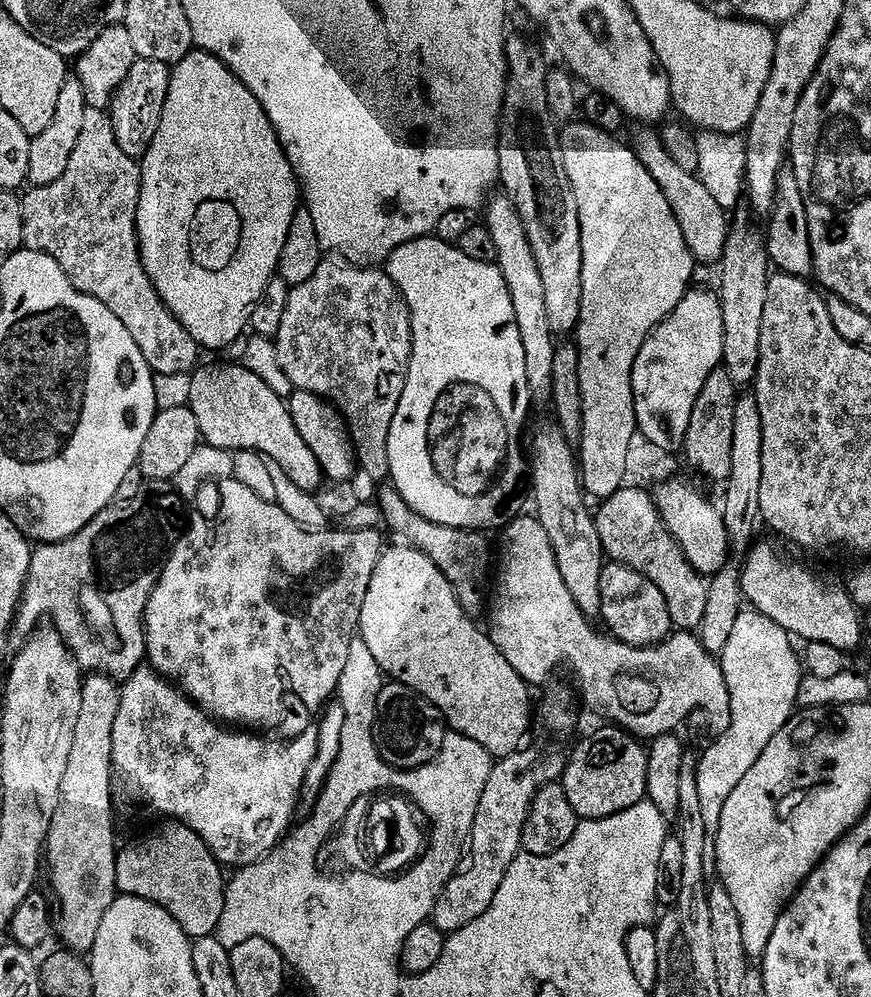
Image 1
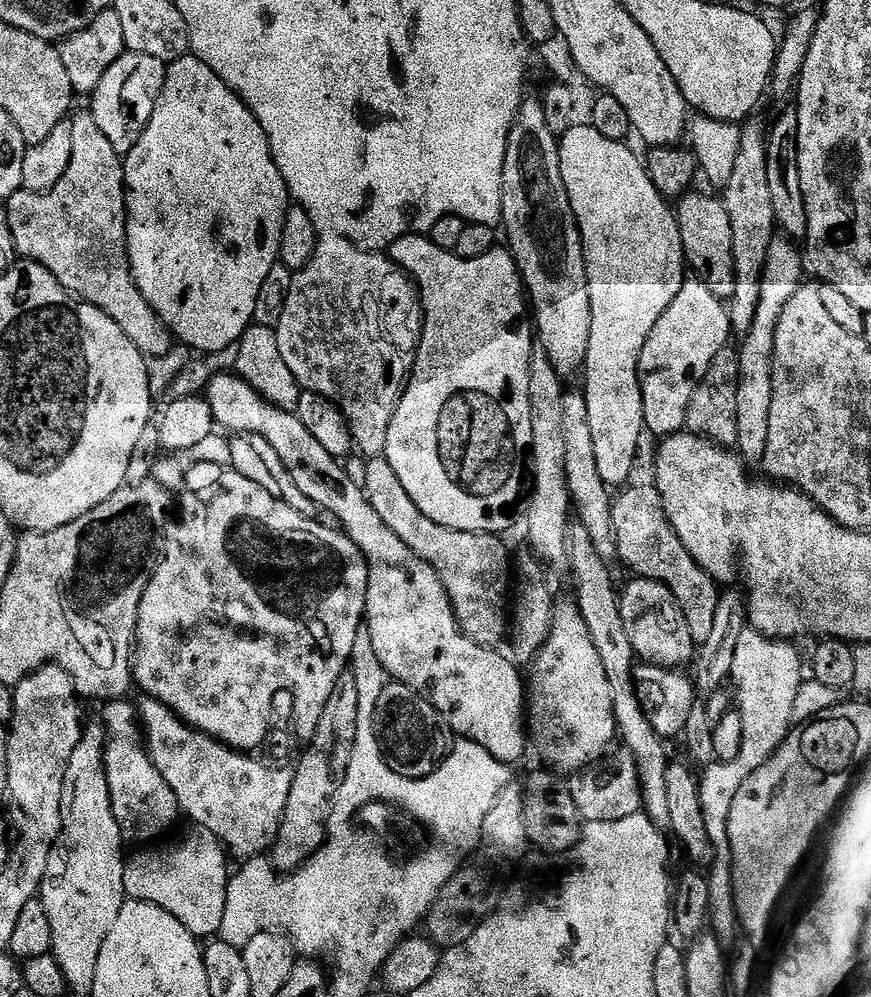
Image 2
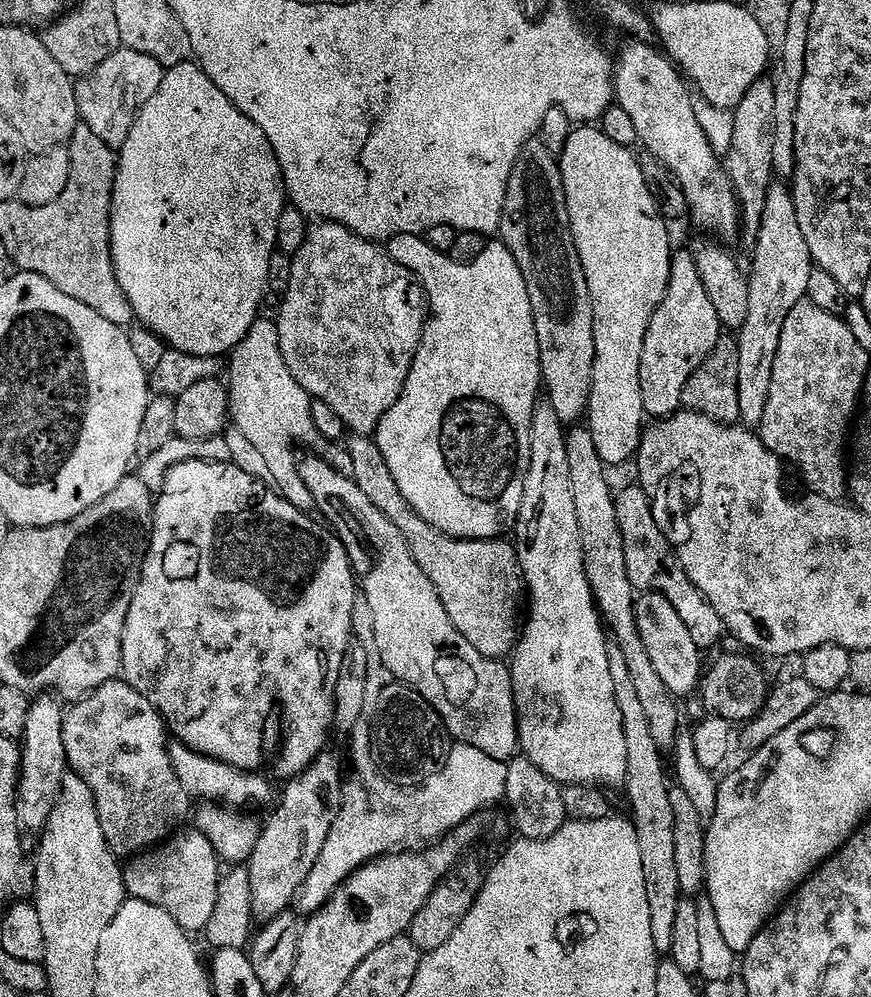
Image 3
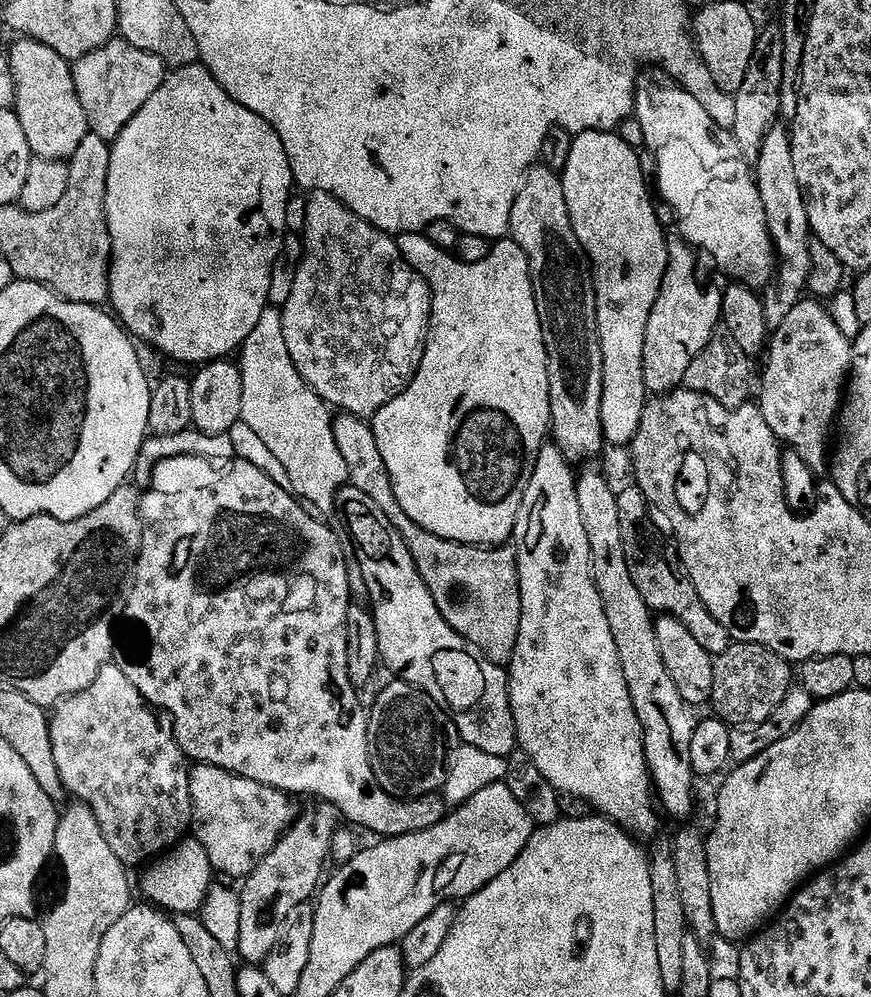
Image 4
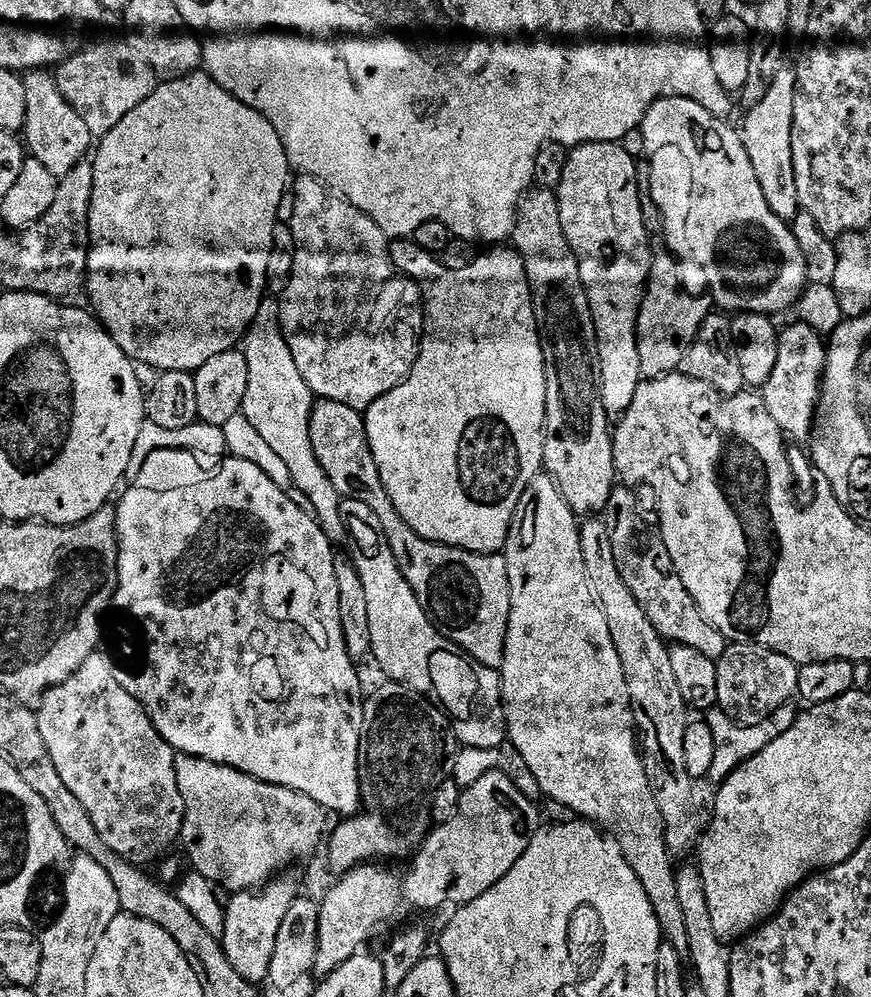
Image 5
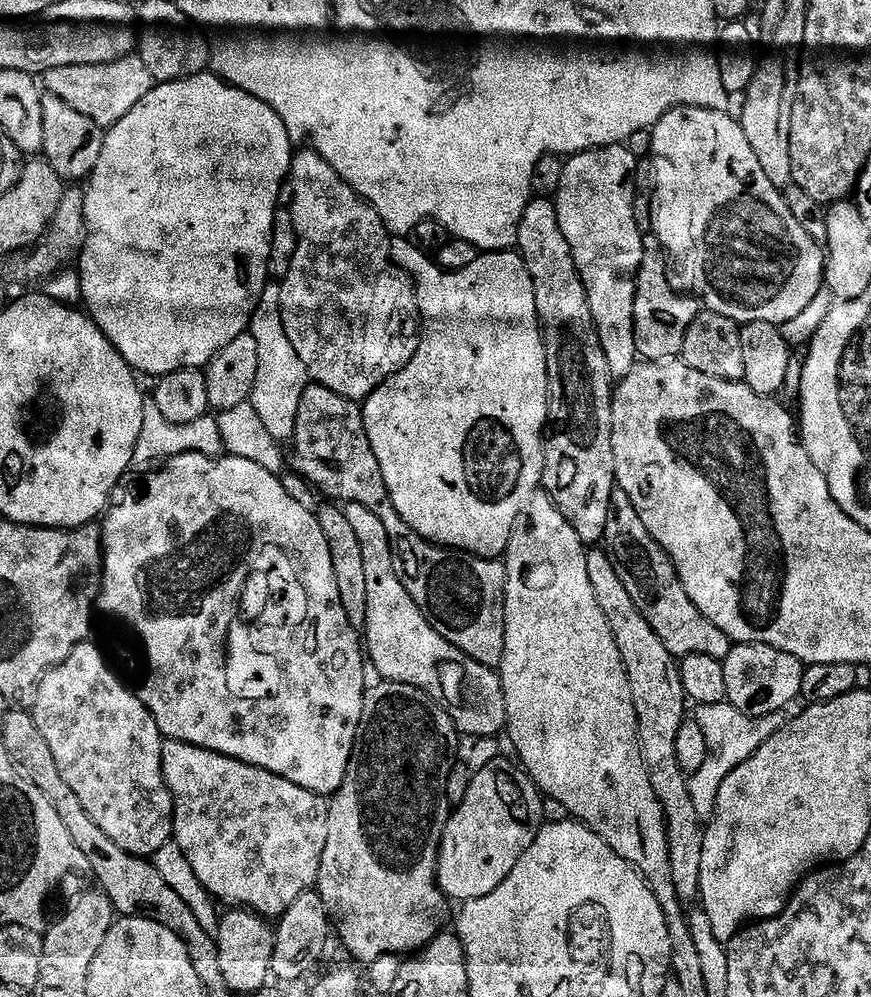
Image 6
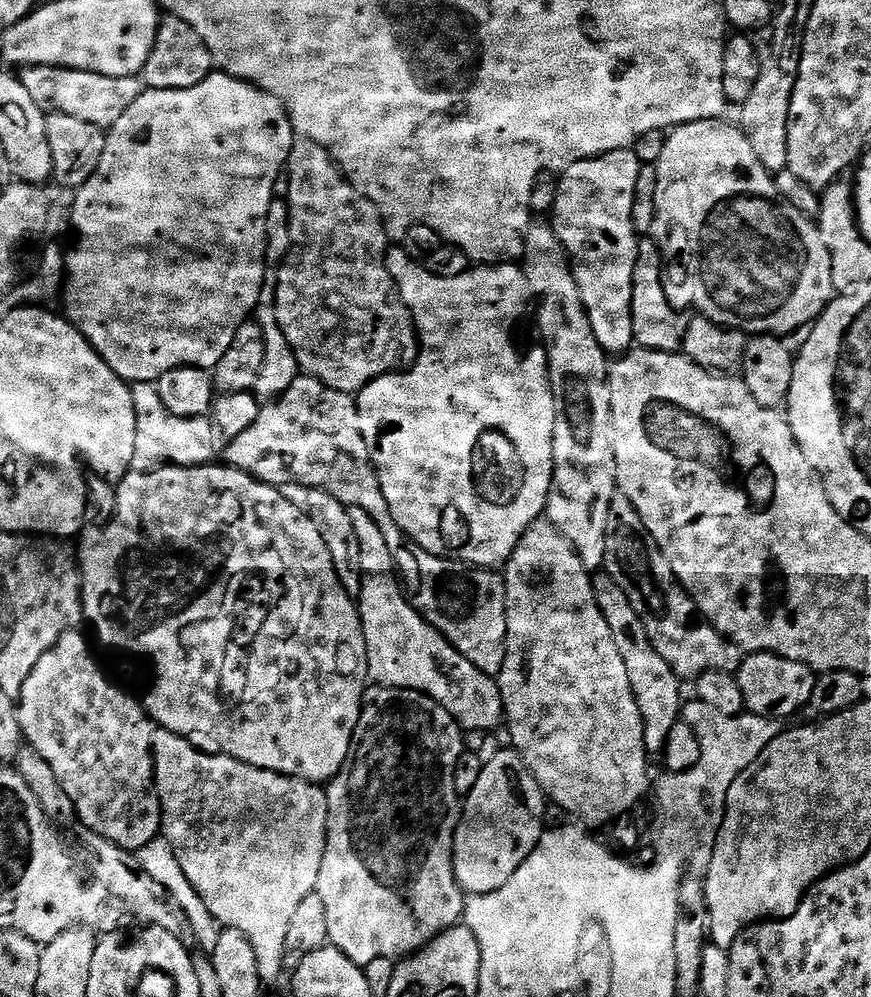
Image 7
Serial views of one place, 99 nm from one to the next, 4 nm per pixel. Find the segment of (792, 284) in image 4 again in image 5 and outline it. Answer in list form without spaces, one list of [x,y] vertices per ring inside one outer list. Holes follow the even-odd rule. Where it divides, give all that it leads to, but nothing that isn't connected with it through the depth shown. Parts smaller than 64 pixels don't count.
[[[785,66],[774,77],[769,90],[757,105],[748,111],[744,120],[742,135],[746,154],[750,154],[750,166],[758,174],[758,184],[770,208],[778,218],[791,222],[801,212],[798,198],[798,182],[794,178],[794,102],[796,101],[796,69]]]

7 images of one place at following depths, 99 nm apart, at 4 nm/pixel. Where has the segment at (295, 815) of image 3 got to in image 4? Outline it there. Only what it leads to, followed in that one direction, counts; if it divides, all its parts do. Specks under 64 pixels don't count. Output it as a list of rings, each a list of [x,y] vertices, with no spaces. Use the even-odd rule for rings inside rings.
[[[312,802],[305,812],[303,809],[297,815],[274,850],[259,860],[255,870],[243,881],[244,888],[239,889],[242,922],[236,952],[245,965],[263,965],[270,950],[274,950],[274,942],[278,942],[278,934],[282,934],[286,917],[297,906],[309,903],[317,895],[325,875],[324,863],[334,852],[339,824],[342,824],[342,817],[334,805]]]

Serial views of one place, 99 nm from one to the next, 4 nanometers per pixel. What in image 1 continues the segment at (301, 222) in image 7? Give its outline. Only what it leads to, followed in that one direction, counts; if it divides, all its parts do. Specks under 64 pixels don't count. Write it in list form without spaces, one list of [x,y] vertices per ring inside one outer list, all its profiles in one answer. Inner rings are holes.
[[[324,258],[306,282],[289,291],[286,314],[274,341],[278,360],[293,389],[313,392],[333,404],[348,423],[348,433],[356,445],[358,468],[369,473],[377,482],[387,481],[390,426],[406,386],[408,359],[412,357],[412,315],[387,271],[376,266],[349,264],[340,258]]]

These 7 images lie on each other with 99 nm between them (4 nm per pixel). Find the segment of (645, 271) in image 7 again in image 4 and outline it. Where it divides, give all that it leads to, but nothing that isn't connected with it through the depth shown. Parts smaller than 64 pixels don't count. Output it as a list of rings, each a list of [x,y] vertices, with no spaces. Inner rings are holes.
[[[683,238],[673,239],[668,245],[668,265],[654,310],[650,310],[650,322],[646,322],[646,342],[642,378],[649,393],[667,394],[683,385],[690,362],[706,350],[710,338],[722,324],[722,292],[718,287],[704,288],[696,277],[697,249]]]

